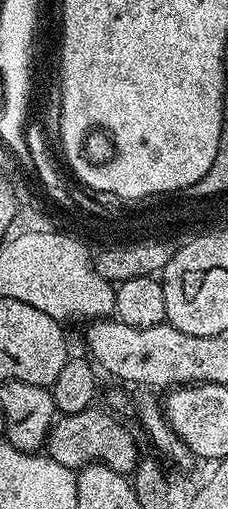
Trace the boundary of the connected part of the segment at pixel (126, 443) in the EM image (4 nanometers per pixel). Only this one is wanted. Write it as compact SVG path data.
M90 407L78 413L66 413L53 422L47 442L47 456L63 467L80 471L86 465L98 464L111 467L111 471L129 475L137 467L137 441L133 433L121 422L120 416L104 408Z

